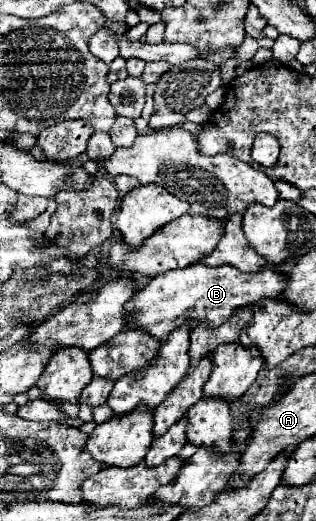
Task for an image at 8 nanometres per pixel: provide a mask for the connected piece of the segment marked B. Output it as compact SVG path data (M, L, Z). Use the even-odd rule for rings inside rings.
M188 265L188 269L174 269L156 275L142 291L136 291L126 303L126 319L132 329L144 329L154 339L164 343L172 331L182 327L186 321L206 323L210 329L220 327L232 317L232 313L246 305L256 305L260 299L278 299L286 289L286 277L272 265L266 265L258 273L240 273L232 265L208 267Z

